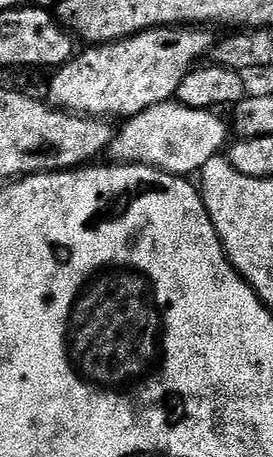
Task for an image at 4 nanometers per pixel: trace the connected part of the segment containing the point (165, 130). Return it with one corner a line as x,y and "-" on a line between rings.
178,101
150,105
150,109
119,124
106,155
116,165
133,163
139,167
153,167
171,175
195,176
204,168
206,161
221,154
229,142
229,124
225,120
223,123
216,115
219,114
215,110
194,109

